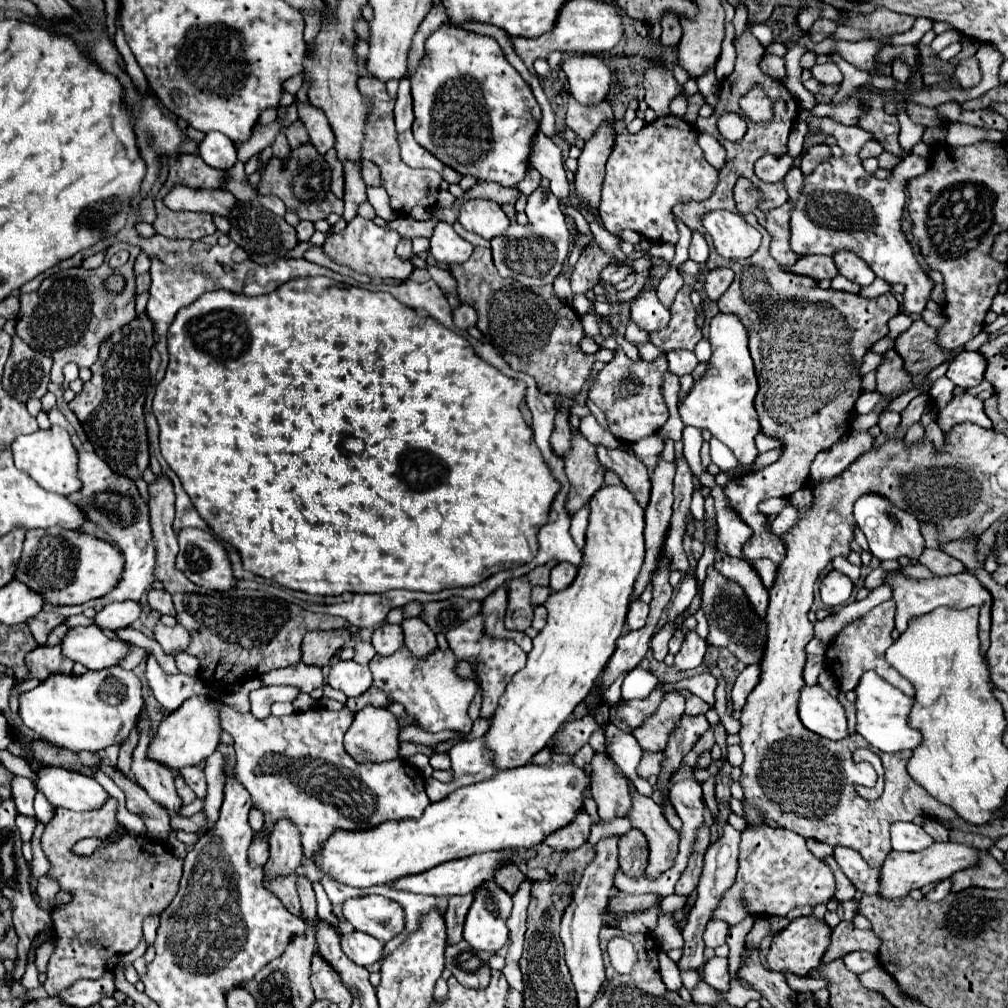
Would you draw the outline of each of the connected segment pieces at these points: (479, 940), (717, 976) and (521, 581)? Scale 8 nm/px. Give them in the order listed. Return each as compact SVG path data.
M494 881L474 891L474 905L464 923L464 939L480 951L498 953L508 943L506 921L512 911L510 895Z
M714 957L704 965L704 981L712 985L716 991L726 991L730 983L730 973L728 973L728 959Z
M518 577L512 579L506 585L508 591L508 607L506 607L506 615L504 615L504 627L506 629L516 629L516 631L524 631L530 627L532 621L532 603L530 603L530 583L526 577Z

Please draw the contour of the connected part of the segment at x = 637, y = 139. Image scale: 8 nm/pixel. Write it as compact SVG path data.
M674 115L658 117L656 121L644 125L636 135L630 135L626 129L614 135L614 151L606 163L600 207L602 225L610 233L620 235L622 229L632 229L650 241L678 241L672 207L692 199L702 201L718 183L718 169L706 163L704 153L696 143L696 135L698 131L692 125Z

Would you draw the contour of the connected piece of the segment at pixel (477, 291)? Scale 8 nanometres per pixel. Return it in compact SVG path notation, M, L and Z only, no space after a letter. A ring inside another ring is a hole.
M474 247L466 263L448 265L448 271L458 283L458 299L476 309L476 327L512 369L532 375L542 393L572 397L582 389L596 359L578 349L578 341L584 337L580 317L556 297L552 285L524 287L504 281L492 263L490 249L484 247Z

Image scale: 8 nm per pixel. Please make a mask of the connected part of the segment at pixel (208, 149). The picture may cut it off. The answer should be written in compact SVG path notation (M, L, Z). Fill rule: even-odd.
M208 133L198 147L200 157L214 169L230 169L236 163L236 145L224 137L224 133Z

